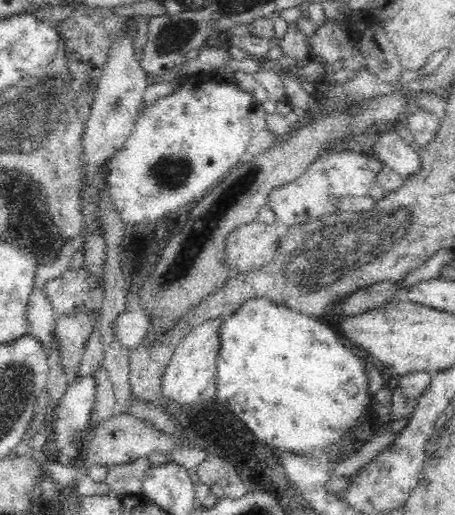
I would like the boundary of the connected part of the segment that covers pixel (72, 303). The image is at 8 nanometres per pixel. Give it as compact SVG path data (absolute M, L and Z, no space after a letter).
M83 267L66 270L62 276L48 281L43 289L57 316L99 310L103 303L102 278L89 274Z

